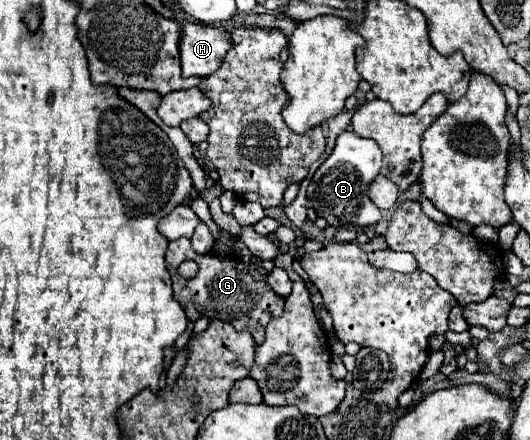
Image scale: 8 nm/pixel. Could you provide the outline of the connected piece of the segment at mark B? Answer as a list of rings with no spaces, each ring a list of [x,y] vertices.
[[[343,131],[331,155],[321,163],[321,167],[315,171],[309,187],[307,187],[307,199],[311,207],[317,211],[319,217],[325,217],[329,225],[373,225],[379,223],[383,213],[369,201],[365,195],[369,183],[377,177],[381,169],[381,149],[371,139],[363,139],[353,131]]]

